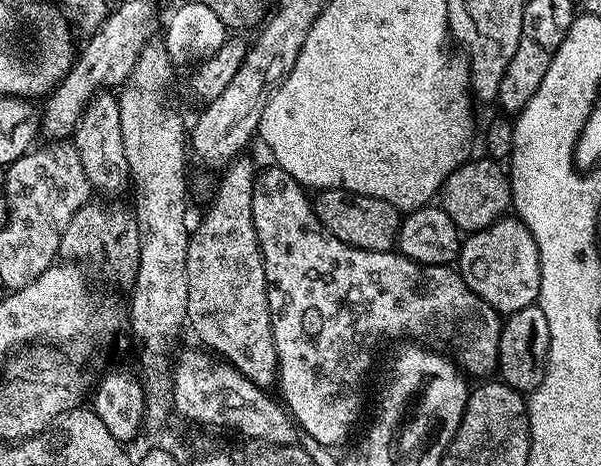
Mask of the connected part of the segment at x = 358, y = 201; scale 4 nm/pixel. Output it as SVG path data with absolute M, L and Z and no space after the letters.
M325 189L315 196L312 204L322 225L330 234L336 235L336 239L357 249L377 253L389 253L395 248L403 214L392 203L347 189Z

